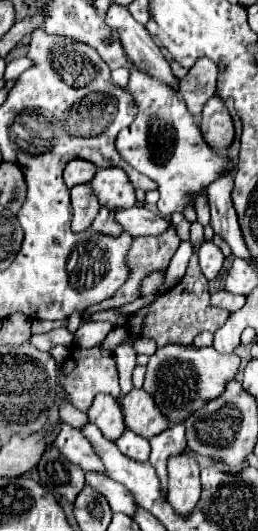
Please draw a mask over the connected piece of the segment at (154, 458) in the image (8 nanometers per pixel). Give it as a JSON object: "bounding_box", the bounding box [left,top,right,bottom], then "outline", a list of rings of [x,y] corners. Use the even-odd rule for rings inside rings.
{"bounding_box":[150,424,186,490],"outline":[[[176,424],[162,434],[150,438],[152,454],[150,454],[150,464],[156,468],[158,478],[162,480],[162,490],[168,490],[168,472],[166,472],[166,460],[172,454],[182,454],[186,450],[186,436],[184,436],[184,426]]]}

